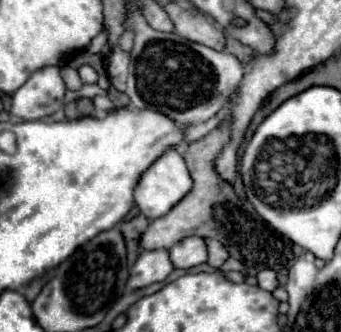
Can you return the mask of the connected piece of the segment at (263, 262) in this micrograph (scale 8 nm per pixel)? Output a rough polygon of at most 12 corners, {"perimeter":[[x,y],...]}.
{"perimeter":[[222,123],[188,145],[194,187],[140,237],[146,251],[192,235],[214,237],[246,267],[296,259],[214,171]]}

